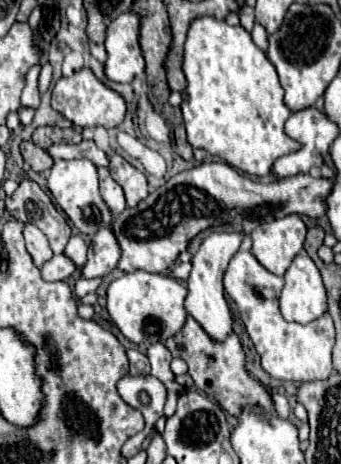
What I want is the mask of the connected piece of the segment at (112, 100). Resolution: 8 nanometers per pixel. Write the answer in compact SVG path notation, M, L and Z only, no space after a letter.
M82 68L74 72L70 78L60 78L52 90L52 108L60 112L66 120L72 124L84 128L84 126L104 126L104 128L116 128L122 124L126 114L126 104L122 96L108 86L104 86L90 68Z

